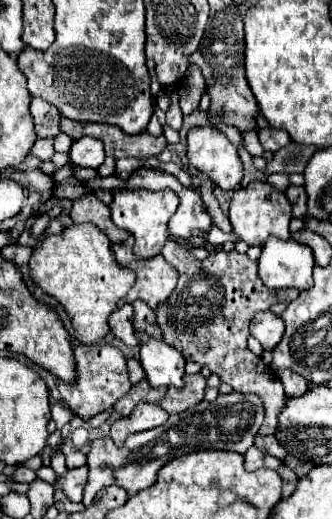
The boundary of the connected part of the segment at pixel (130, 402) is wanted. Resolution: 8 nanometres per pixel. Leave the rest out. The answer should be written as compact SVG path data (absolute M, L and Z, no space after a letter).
M142 379L140 383L132 385L132 389L130 389L124 397L120 397L120 401L116 401L114 411L116 411L118 415L122 415L122 417L128 417L130 411L132 411L140 401L146 401L146 403L158 403L164 395L166 395L166 387L154 389L154 387L148 385L148 381Z

